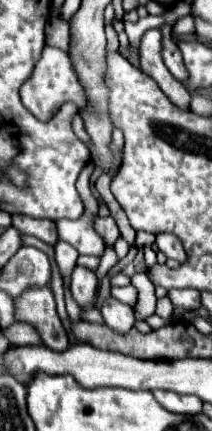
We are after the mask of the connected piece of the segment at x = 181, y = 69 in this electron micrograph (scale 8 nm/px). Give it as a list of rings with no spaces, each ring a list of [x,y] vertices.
[[[162,26],[160,28],[162,34],[164,34],[164,50],[162,50],[162,58],[164,58],[164,64],[168,66],[168,70],[172,72],[174,78],[178,78],[180,82],[186,82],[188,80],[188,70],[182,62],[182,54],[178,50],[178,46],[172,42],[170,38],[170,26]]]

